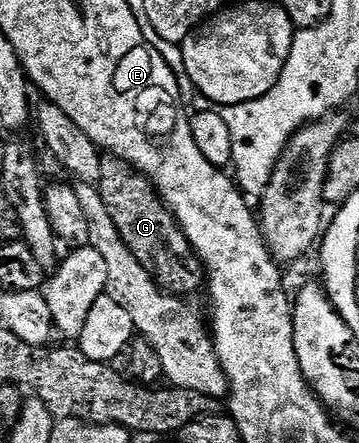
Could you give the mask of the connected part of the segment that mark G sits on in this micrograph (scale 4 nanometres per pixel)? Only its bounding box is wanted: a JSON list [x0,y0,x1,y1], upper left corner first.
[97,157,205,297]

